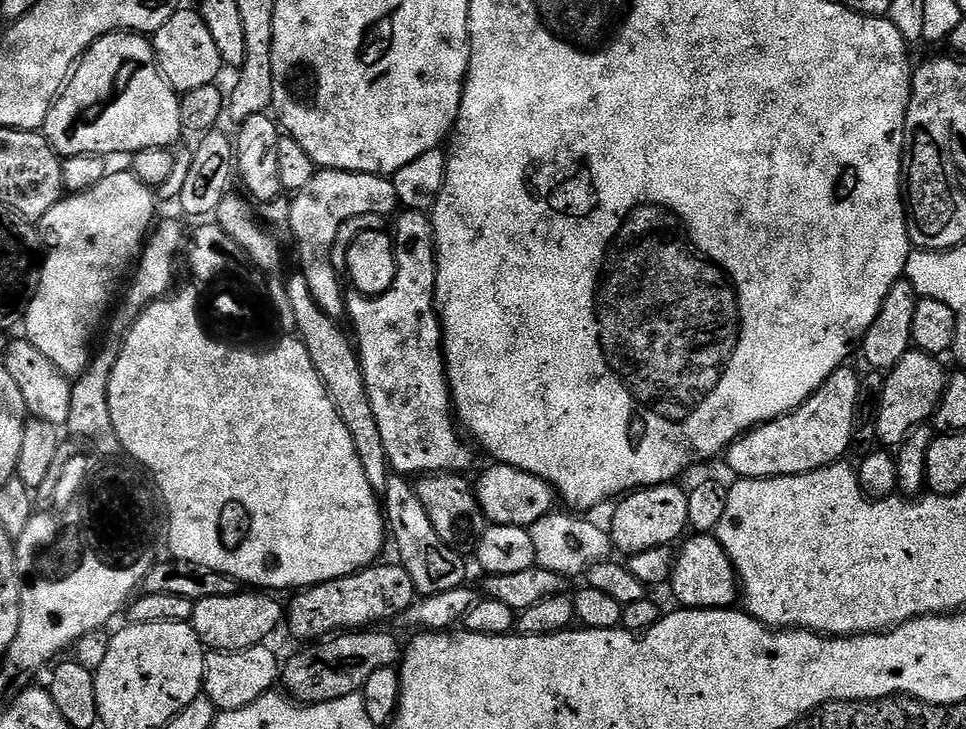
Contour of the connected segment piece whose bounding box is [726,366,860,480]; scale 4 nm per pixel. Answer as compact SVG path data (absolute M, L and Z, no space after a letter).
M852 366L839 368L793 412L758 424L729 444L728 468L733 477L765 480L775 476L797 476L843 461L852 448L852 428L856 424L856 403L860 393L860 376Z

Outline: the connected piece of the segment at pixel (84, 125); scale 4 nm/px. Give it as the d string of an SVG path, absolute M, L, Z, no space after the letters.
M112 32L95 40L68 77L42 131L61 157L102 154L112 158L115 152L172 148L182 136L180 96L161 74L151 39L135 32Z

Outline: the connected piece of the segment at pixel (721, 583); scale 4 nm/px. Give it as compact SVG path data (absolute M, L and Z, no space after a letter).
M689 535L679 545L679 548L672 561L672 579L670 581L672 596L677 600L675 603L682 608L733 607L738 600L736 568L730 562L726 550L715 535Z

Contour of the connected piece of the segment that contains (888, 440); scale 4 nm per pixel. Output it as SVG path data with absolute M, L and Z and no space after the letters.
M909 350L887 373L884 392L876 409L876 438L881 445L899 446L911 434L913 428L921 427L933 419L938 402L944 393L946 371L941 361L929 352Z

